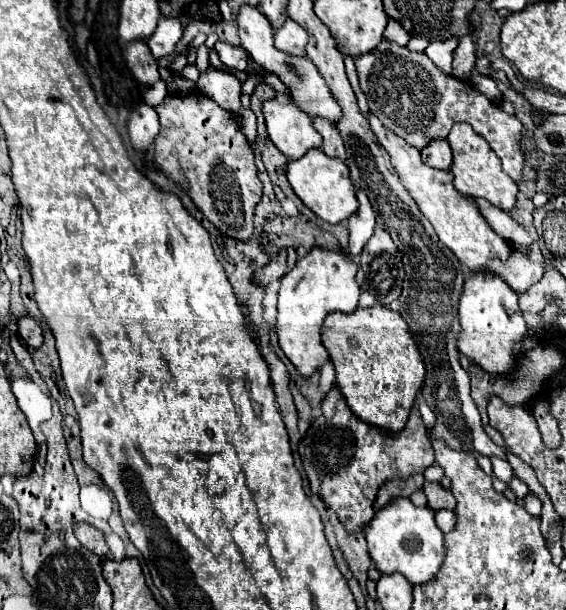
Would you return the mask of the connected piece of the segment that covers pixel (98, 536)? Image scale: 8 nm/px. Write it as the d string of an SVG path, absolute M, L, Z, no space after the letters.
M85 521L75 523L75 525L73 525L73 533L75 533L75 537L81 541L81 545L83 545L85 549L93 551L95 555L103 557L103 555L109 553L109 547L107 547L107 543L105 543L103 533L101 533L99 529L95 529L93 525L89 525L89 523L85 523Z

